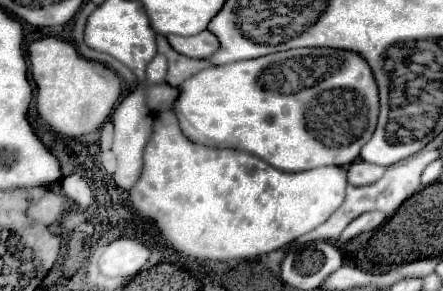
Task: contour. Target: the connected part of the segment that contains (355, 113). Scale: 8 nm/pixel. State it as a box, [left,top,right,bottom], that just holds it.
[172,47,380,171]

